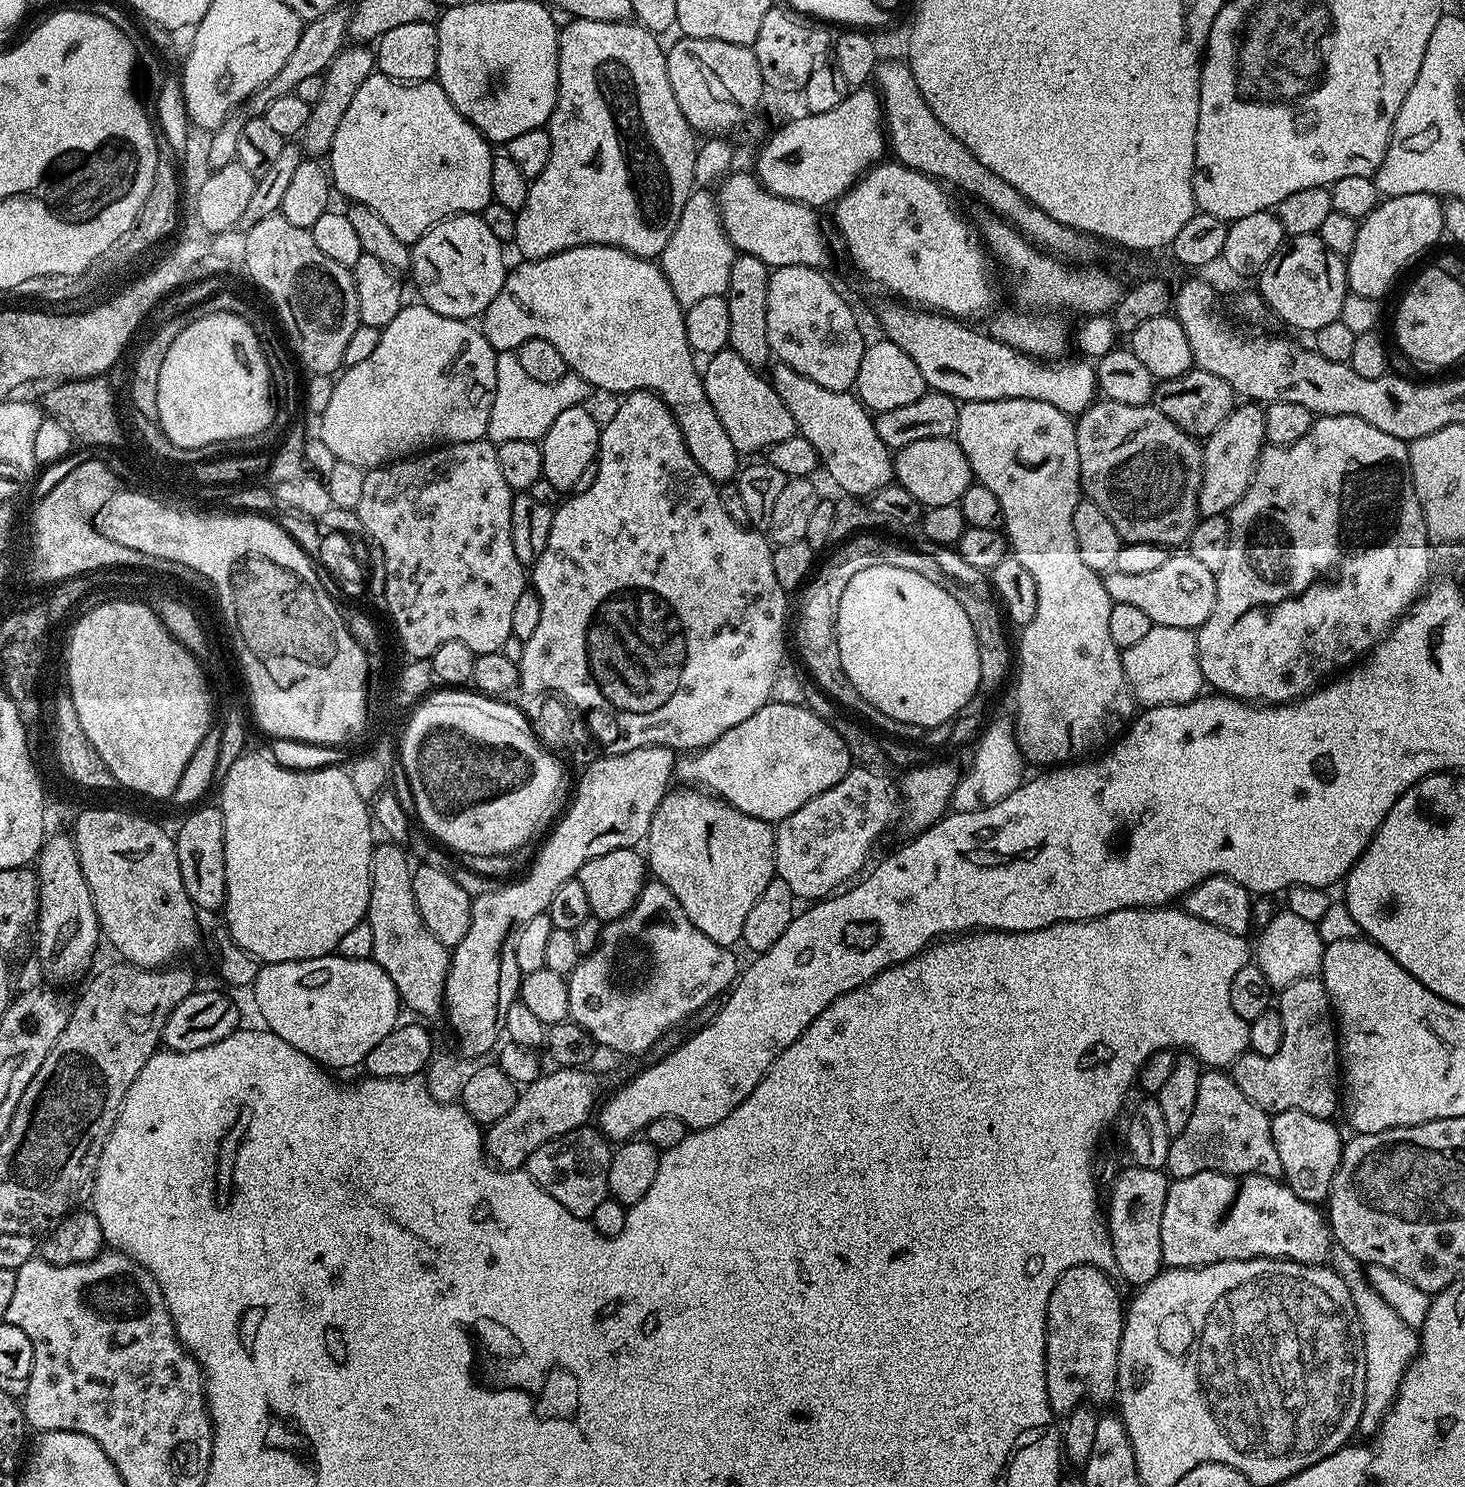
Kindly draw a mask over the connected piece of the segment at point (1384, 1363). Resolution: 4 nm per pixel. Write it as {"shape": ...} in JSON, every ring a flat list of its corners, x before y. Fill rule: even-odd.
{"shape":[[1339,1246,1335,1247,1329,1255,1328,1262,1332,1271,1346,1282,1359,1316,1366,1371,1363,1387,1363,1412,1360,1415,1357,1431,1362,1436,1364,1434,1373,1437,1379,1433,1380,1421,1384,1419,1396,1399,1405,1370,1419,1355,1419,1335,1415,1329,1408,1328,1382,1296,1373,1290,1363,1265,1348,1251]]}

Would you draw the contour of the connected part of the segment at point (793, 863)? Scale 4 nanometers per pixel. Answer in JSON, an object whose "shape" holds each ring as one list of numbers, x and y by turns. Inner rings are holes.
{"shape":[[853,766,848,769,842,782,818,794,818,798,810,798,806,806,798,806,794,814,790,814,775,825,776,876,782,882,786,882,786,886,790,886,793,897,800,899,801,896,802,899,808,900,804,902,819,902,833,895,841,886,847,885,865,871,864,863,871,858,872,847,883,838,884,831,895,820,897,823,902,816,902,797,897,785,891,784,888,779,887,775,879,776,865,768]]}

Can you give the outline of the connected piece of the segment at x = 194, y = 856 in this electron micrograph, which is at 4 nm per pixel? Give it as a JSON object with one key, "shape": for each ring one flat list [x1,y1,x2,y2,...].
{"shape":[[196,806,174,832,178,870,182,870,182,882,186,894,197,909,219,913,226,898,226,850,224,849,224,819,219,807]]}

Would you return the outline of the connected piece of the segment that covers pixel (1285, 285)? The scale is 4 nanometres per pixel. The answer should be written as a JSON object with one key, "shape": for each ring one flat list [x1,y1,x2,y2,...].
{"shape":[[1319,235,1288,236,1280,249,1259,272,1258,291,1267,311,1273,312,1300,332,1314,334,1322,326,1341,319,1344,299,1349,299,1348,270,1345,261,1320,240]]}

